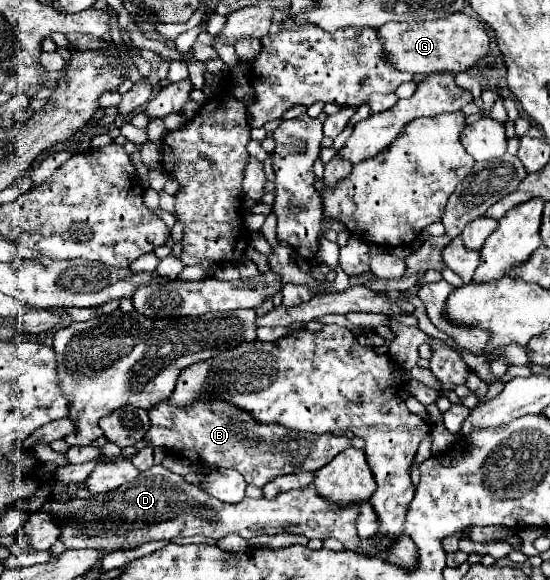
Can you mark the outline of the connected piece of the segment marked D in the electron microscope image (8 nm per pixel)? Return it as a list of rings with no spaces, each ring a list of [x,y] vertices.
[[[154,465],[140,473],[134,481],[120,485],[118,489],[90,499],[72,499],[68,503],[56,503],[54,497],[44,503],[42,511],[54,513],[62,521],[60,539],[68,549],[94,547],[110,553],[118,547],[142,545],[154,539],[172,539],[176,535],[204,535],[220,539],[228,533],[236,533],[244,539],[256,535],[276,535],[276,533],[300,533],[308,539],[328,539],[336,537],[346,549],[356,551],[356,519],[360,515],[362,503],[352,507],[336,507],[318,495],[314,483],[298,491],[284,491],[276,499],[244,499],[240,503],[222,503],[220,499],[208,495],[196,485],[188,483],[184,477],[168,471],[162,465]]]

